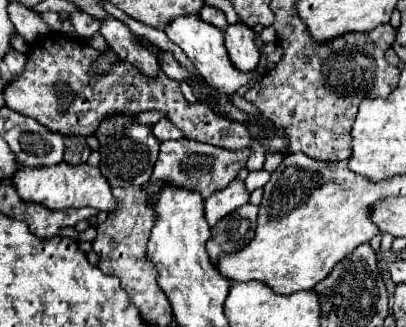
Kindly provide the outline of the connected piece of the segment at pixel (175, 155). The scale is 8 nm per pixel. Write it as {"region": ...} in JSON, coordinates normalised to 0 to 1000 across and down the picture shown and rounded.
{"region":[[[448,425],[448,431],[404,431],[394,443],[394,480],[379,505],[379,529],[374,529],[374,554],[404,547],[409,560],[424,566],[453,566],[468,584],[493,584],[498,602],[517,602],[527,584],[557,572],[581,529],[601,511],[601,468],[616,468],[616,456],[586,456],[586,462],[567,462],[567,456],[547,456],[547,450],[527,450],[527,443],[507,443],[507,437],[483,437],[468,425]]]}

